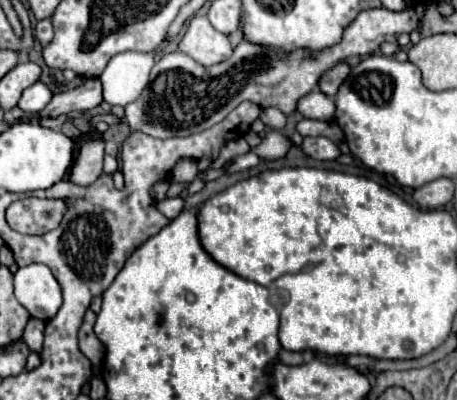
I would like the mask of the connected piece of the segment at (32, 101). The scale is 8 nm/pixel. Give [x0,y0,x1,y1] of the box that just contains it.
[17,81,53,113]

